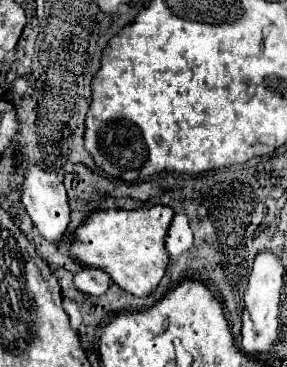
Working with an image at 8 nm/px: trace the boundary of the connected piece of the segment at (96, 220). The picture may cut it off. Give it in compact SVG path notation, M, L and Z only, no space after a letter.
M156 205L150 209L94 211L72 231L70 257L82 265L106 271L120 289L136 297L146 297L158 287L168 265L164 237L172 217L174 211L168 205Z

